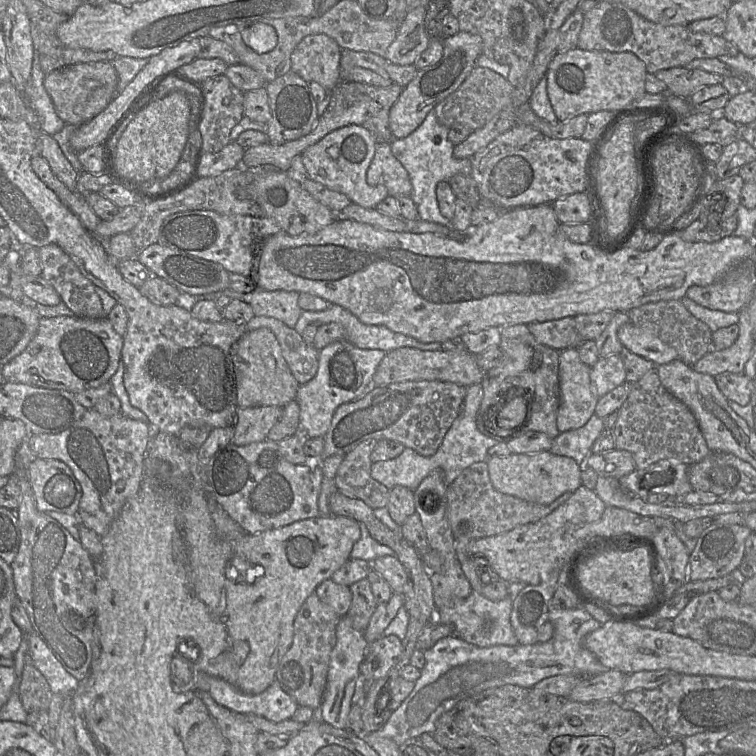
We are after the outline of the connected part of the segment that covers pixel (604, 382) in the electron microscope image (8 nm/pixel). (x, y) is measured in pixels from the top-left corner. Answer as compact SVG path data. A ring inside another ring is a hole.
M619 354L601 357L591 367L591 384L602 397L626 381L624 364Z

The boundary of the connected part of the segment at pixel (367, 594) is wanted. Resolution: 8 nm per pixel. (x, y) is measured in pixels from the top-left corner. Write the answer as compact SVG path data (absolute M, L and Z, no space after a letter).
M368 578L361 579L350 586L352 601L347 613L354 629L364 632L377 603Z

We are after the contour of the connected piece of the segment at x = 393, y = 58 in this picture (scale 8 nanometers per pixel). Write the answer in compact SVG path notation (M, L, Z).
M419 6L408 12L399 24L396 38L383 58L402 66L414 64L431 41L425 26L426 12L425 6Z

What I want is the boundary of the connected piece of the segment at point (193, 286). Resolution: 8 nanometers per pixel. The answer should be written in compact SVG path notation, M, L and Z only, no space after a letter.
M158 242L138 252L137 259L146 268L177 287L187 297L203 297L229 288L229 275L222 266L214 262L160 245Z

